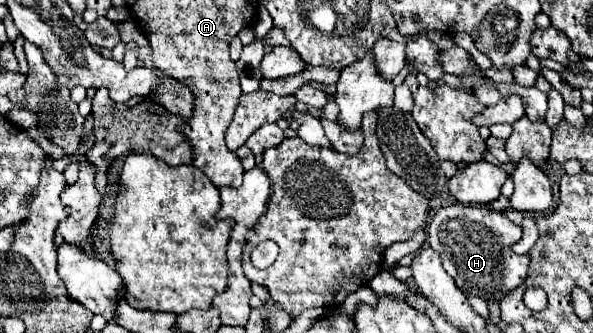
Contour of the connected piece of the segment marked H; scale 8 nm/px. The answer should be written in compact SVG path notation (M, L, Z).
M479 205L441 207L427 225L427 241L439 253L443 269L455 279L457 287L481 299L501 299L521 285L527 277L529 255L517 255L511 247L521 239L521 227L511 223L501 211Z

